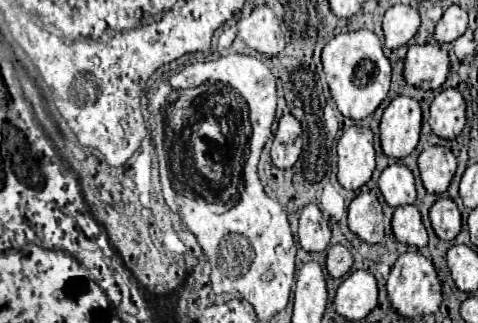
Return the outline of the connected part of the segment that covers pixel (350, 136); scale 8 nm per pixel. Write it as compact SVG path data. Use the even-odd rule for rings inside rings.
M350 126L338 140L338 182L346 190L362 188L376 166L372 132L362 126Z

